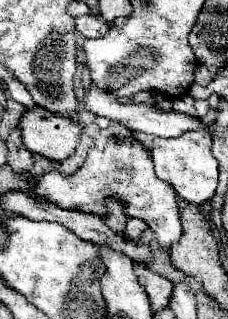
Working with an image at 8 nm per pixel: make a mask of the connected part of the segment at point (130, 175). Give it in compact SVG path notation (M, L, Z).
M109 138L107 146L103 150L91 148L87 154L85 164L73 174L73 176L61 176L59 172L47 172L41 178L37 178L33 192L37 198L49 200L61 208L77 208L81 212L91 214L105 214L103 200L109 196L115 196L121 200L127 208L127 216L143 220L155 234L161 248L171 250L175 242L181 240L181 220L179 220L179 206L177 206L177 194L173 186L167 182L161 182L153 170L151 154L149 150L135 138Z

